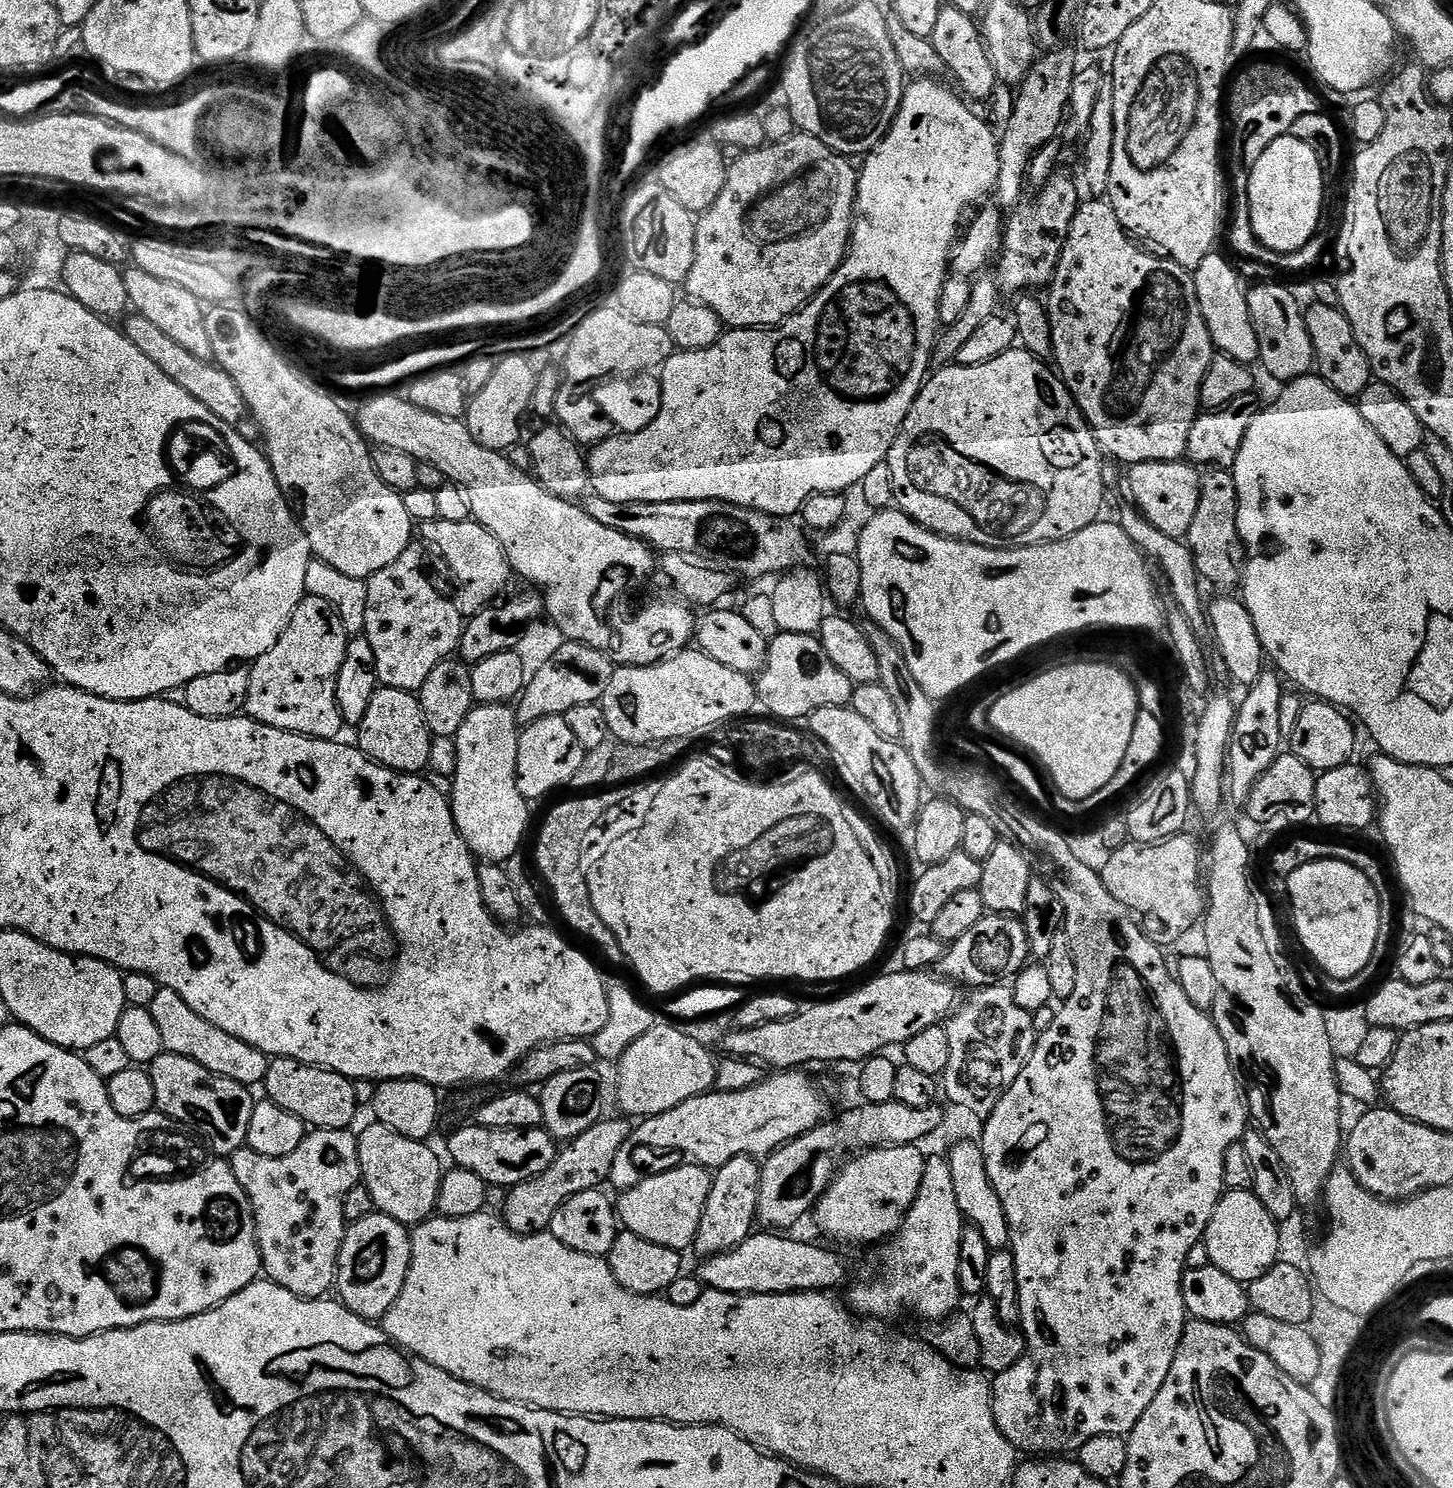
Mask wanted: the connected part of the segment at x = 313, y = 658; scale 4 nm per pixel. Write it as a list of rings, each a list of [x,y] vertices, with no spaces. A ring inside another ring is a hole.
[[[305,595],[298,610],[294,610],[294,618],[282,638],[278,638],[278,642],[251,665],[248,673],[250,690],[244,712],[258,723],[274,726],[283,732],[296,732],[300,736],[311,736],[314,740],[336,740],[339,732],[346,728],[338,710],[336,683],[338,670],[342,670],[342,662],[346,658],[349,639],[348,631],[342,626],[342,618],[330,606],[330,602]]]

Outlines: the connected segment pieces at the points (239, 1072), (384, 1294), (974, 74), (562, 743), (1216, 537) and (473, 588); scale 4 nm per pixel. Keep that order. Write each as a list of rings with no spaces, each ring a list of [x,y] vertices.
[[[160,987],[154,1002],[147,1009],[150,1014],[154,1014],[154,1022],[158,1026],[158,1031],[162,1033],[165,1052],[190,1058],[198,1062],[198,1066],[206,1066],[206,1070],[230,1078],[239,1084],[263,1085],[268,1073],[269,1057],[254,1046],[234,1038],[234,1034],[226,1034],[226,1030],[218,1030],[218,1026],[210,1026],[210,1022],[194,1014],[194,1010],[190,1010],[190,1006],[186,1006],[186,1002],[182,1002],[182,998],[174,994],[174,990]]]
[[[375,1211],[362,1218],[362,1222],[348,1224],[336,1271],[335,1291],[340,1303],[364,1320],[383,1321],[398,1294],[402,1294],[411,1261],[412,1237],[409,1229],[394,1218]]]
[[[951,2],[945,3],[944,8],[938,10],[934,34],[930,39],[934,46],[934,54],[942,58],[947,75],[952,75],[960,83],[959,91],[969,101],[988,100],[995,94],[996,88],[998,89],[996,71],[988,57],[989,49],[985,45],[984,37],[980,34],[976,16],[958,10]]]
[[[551,716],[542,718],[538,722],[527,725],[520,733],[518,742],[518,766],[516,777],[518,778],[518,790],[525,800],[535,802],[559,788],[567,789],[574,774],[582,764],[585,750],[578,746],[578,738],[570,726],[566,726],[563,716]]]
[[[1209,467],[1200,478],[1200,497],[1194,522],[1186,537],[1188,549],[1194,554],[1201,581],[1213,584],[1216,590],[1232,590],[1244,579],[1246,553],[1238,534],[1238,490],[1227,468]]]
[[[473,519],[466,522],[431,520],[419,525],[418,532],[419,535],[420,532],[424,535],[426,543],[433,544],[440,551],[441,558],[456,575],[456,588],[460,593],[455,593],[454,599],[465,618],[475,616],[477,612],[493,603],[501,595],[499,592],[507,586],[508,579],[513,579],[512,567],[508,565],[508,559],[498,538],[494,538],[490,530],[486,530]]]

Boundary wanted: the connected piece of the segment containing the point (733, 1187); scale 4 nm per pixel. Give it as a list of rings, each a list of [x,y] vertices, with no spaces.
[[[739,1156],[738,1158],[734,1158],[730,1162],[726,1162],[721,1166],[721,1168],[715,1169],[713,1178],[712,1178],[712,1189],[710,1190],[710,1194],[706,1198],[706,1206],[702,1210],[702,1222],[698,1222],[698,1234],[696,1235],[696,1243],[694,1245],[694,1252],[697,1252],[700,1255],[700,1258],[707,1258],[716,1255],[720,1255],[723,1252],[728,1252],[732,1248],[737,1247],[743,1240],[747,1239],[748,1236],[752,1235],[754,1232],[754,1227],[757,1223],[756,1218],[756,1207],[758,1206],[758,1190],[760,1189],[760,1164],[757,1163],[755,1159],[751,1156]]]

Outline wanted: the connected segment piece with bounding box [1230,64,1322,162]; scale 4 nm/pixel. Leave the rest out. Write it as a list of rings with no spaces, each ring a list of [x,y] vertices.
[[[1252,64],[1245,72],[1237,74],[1236,81],[1233,84],[1231,81],[1230,92],[1231,88],[1232,120],[1240,124],[1242,131],[1249,131],[1244,136],[1244,156],[1248,162],[1257,160],[1266,146],[1282,135],[1281,130],[1295,129],[1303,116],[1322,108],[1319,98],[1308,89],[1307,82],[1280,64]]]

